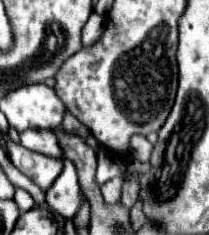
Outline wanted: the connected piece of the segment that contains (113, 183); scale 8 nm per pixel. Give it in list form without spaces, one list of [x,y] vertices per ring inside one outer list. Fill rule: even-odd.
[[[126,174],[116,176],[116,178],[108,180],[108,182],[102,186],[102,196],[104,196],[104,202],[106,202],[106,204],[118,204],[118,202],[120,202],[120,194],[122,194],[124,182],[126,182]]]

